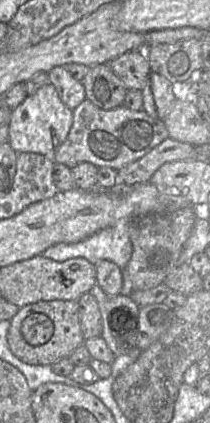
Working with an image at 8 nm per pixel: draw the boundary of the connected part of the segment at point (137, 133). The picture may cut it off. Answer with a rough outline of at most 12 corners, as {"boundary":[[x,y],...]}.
{"boundary":[[85,99],[54,160],[115,170],[169,138],[159,118]]}

